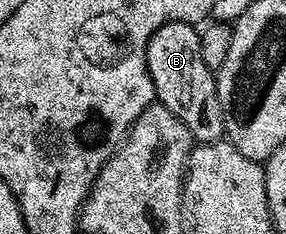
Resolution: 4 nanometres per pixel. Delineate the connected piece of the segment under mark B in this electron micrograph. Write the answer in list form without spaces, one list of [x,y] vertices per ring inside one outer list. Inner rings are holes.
[[[191,22],[162,24],[154,36],[150,36],[146,48],[146,64],[150,80],[154,80],[156,102],[170,108],[174,116],[186,124],[197,143],[219,142],[225,137],[222,104],[218,100],[216,76],[202,60],[201,31]]]

